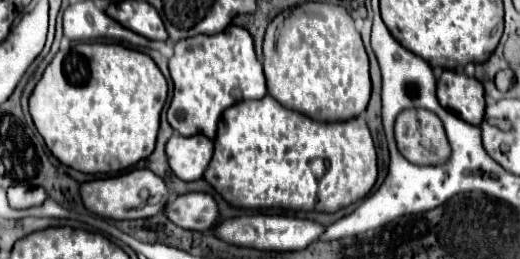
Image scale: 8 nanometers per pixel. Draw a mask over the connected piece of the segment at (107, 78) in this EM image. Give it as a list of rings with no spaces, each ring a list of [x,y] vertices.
[[[77,43],[67,53],[59,51],[53,57],[53,61],[49,63],[49,67],[45,69],[41,81],[35,85],[35,89],[33,89],[31,97],[29,97],[29,113],[33,117],[33,123],[35,123],[37,131],[45,139],[47,147],[51,149],[51,153],[63,165],[73,167],[73,169],[77,169],[81,173],[89,173],[89,175],[95,175],[95,173],[119,173],[119,171],[125,171],[131,165],[147,159],[153,153],[155,139],[157,139],[157,131],[159,131],[159,119],[161,119],[161,111],[163,111],[165,99],[167,99],[167,81],[165,81],[163,73],[159,71],[159,67],[155,65],[155,61],[149,55],[139,53],[139,51],[133,51],[133,49],[127,49],[123,45],[115,45],[115,43]]]

